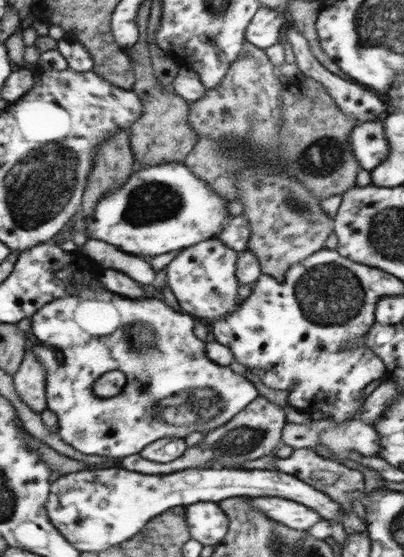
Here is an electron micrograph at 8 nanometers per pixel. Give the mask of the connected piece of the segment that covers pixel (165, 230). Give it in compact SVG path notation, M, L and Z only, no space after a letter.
M135 163L134 171L119 190L113 190L101 199L92 217L83 218L89 230L89 238L116 245L124 252L139 257L154 257L161 253L184 250L196 243L216 238L225 230L233 217L225 206L225 200L207 182L199 179L184 163L162 163L141 166Z

